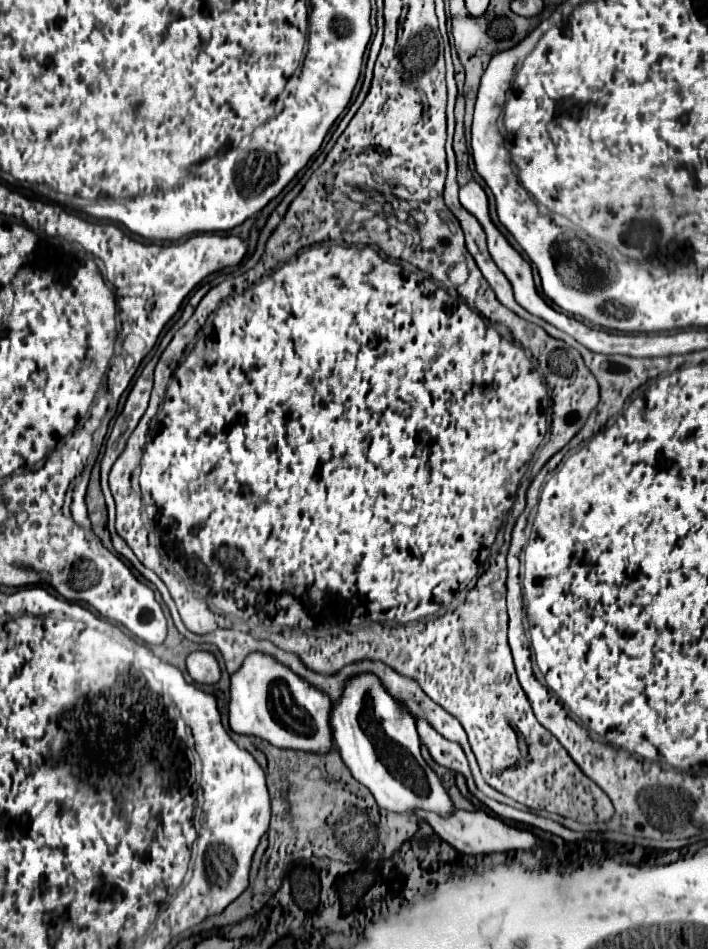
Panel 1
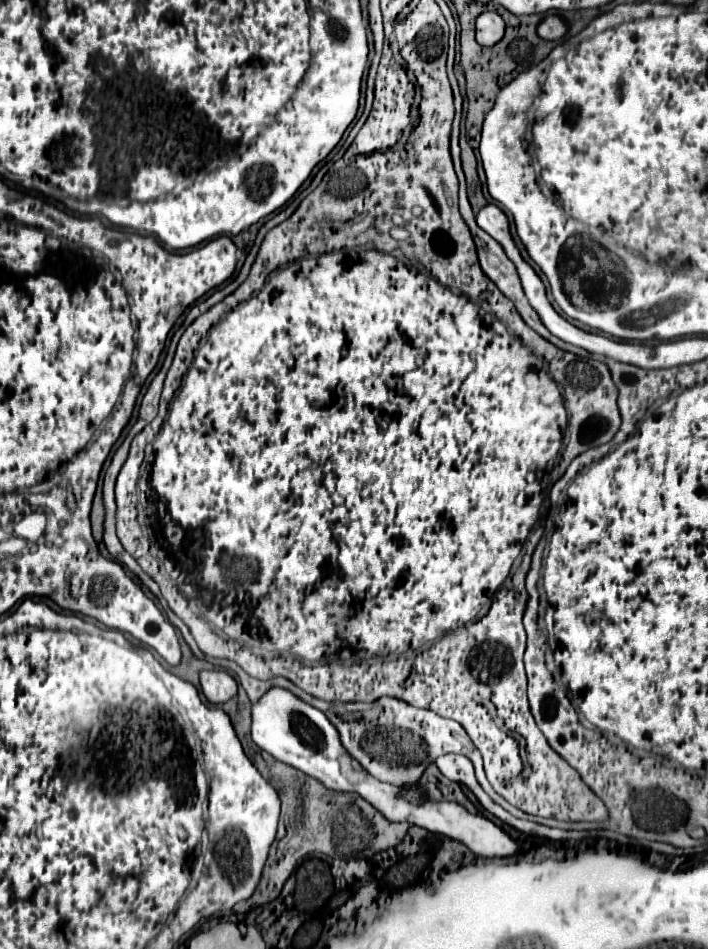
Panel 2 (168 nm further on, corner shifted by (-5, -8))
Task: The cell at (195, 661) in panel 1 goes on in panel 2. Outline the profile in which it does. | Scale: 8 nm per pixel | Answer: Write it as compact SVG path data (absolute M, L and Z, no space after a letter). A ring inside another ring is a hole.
M203 670L201 688L211 704L223 704L237 694L237 682L223 670Z

